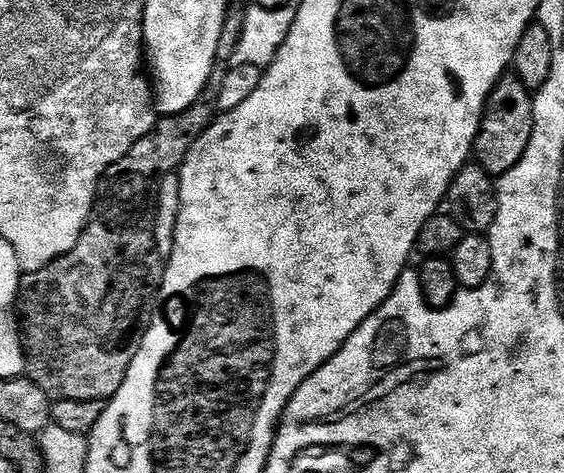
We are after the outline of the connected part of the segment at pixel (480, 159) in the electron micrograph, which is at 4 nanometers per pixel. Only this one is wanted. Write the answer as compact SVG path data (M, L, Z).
M504 75L495 84L487 100L479 134L475 140L474 164L481 166L492 179L504 177L509 171L513 171L513 167L521 163L529 147L534 122L535 103L532 90L525 88L519 77Z

